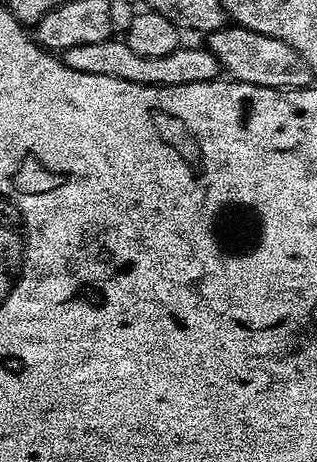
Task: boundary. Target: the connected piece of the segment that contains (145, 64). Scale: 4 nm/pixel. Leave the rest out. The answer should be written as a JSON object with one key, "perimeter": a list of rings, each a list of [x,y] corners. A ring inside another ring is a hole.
{"perimeter":[[[111,40],[100,44],[80,44],[77,48],[61,51],[62,62],[76,72],[88,72],[92,76],[112,76],[145,86],[179,86],[197,82],[213,82],[219,77],[218,57],[207,50],[205,45],[179,45],[168,56],[139,56],[128,48],[124,40]],[[118,41],[118,42],[117,42]]]}

